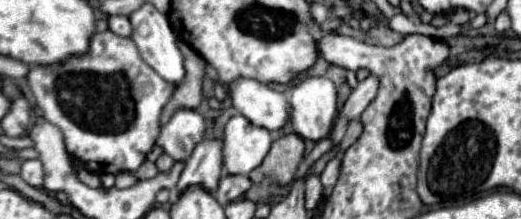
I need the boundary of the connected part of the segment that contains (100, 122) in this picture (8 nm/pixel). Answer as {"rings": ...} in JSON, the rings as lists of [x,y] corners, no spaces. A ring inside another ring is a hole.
{"rings":[[[105,30],[97,32],[91,38],[91,48],[97,48],[97,70],[93,70],[87,62],[67,58],[59,64],[33,66],[31,72],[27,74],[27,82],[35,94],[35,102],[43,118],[63,132],[67,152],[75,154],[73,158],[77,158],[89,172],[95,174],[135,172],[143,164],[145,154],[153,148],[159,136],[161,130],[159,114],[167,104],[167,100],[173,96],[175,86],[167,84],[151,66],[143,62],[131,38],[121,38],[111,30]]]}

